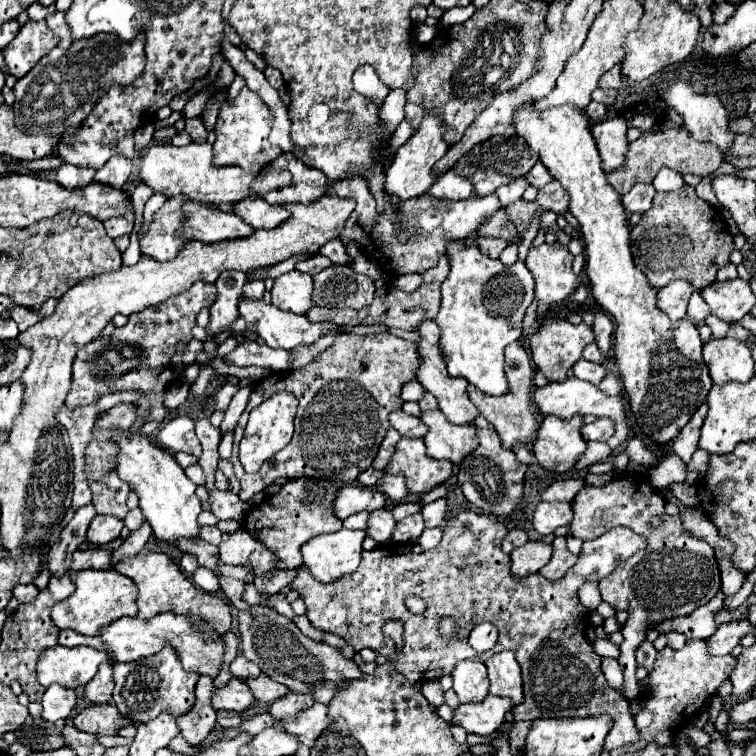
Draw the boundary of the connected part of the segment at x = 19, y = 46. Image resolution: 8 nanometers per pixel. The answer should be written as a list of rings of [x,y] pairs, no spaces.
[[[28,20],[16,38],[2,50],[8,70],[14,78],[26,76],[42,56],[58,46],[56,34],[46,26],[46,20]]]

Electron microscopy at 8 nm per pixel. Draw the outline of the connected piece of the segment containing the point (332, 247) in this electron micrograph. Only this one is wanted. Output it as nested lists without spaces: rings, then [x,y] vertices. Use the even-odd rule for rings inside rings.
[[[338,238],[326,242],[326,246],[322,246],[322,252],[320,254],[328,256],[332,260],[332,264],[340,264],[340,266],[346,266],[346,260],[350,260],[350,256],[346,254],[344,244]]]

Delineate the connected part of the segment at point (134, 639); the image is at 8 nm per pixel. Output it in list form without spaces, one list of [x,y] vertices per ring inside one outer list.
[[[160,614],[150,620],[140,620],[140,618],[120,618],[112,622],[110,626],[102,628],[100,638],[112,648],[114,658],[118,662],[134,662],[142,660],[146,656],[152,656],[164,648],[164,644],[170,644],[180,658],[182,666],[186,670],[194,670],[200,674],[208,674],[210,678],[216,678],[220,672],[222,664],[222,654],[224,654],[224,640],[216,642],[216,634],[206,636],[198,628],[190,626],[188,616],[176,616],[176,614]]]

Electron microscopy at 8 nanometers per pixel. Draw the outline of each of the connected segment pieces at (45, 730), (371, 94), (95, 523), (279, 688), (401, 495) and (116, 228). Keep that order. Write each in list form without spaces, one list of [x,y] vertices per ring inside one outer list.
[[[28,716],[22,728],[18,728],[14,734],[18,742],[30,746],[34,752],[46,752],[46,750],[58,750],[64,746],[62,734],[60,734],[62,726],[64,726],[64,720],[46,722],[42,718]]]
[[[362,66],[354,74],[354,90],[382,106],[382,100],[389,93],[389,88],[380,81],[372,66]]]
[[[94,516],[94,520],[90,522],[90,528],[88,528],[88,542],[90,544],[108,544],[112,540],[116,540],[120,536],[120,530],[122,530],[124,522],[114,518],[114,516]]]
[[[260,674],[258,678],[246,680],[246,684],[248,684],[250,690],[254,692],[254,696],[258,696],[258,702],[260,702],[260,704],[270,704],[270,702],[282,698],[282,696],[288,692],[286,686],[282,686],[282,684],[278,684],[278,682],[272,682],[272,680],[270,680],[268,676],[264,676],[264,674]]]
[[[384,474],[384,476],[378,480],[376,488],[378,488],[382,494],[386,494],[390,500],[394,500],[394,502],[400,502],[400,500],[404,500],[404,498],[408,496],[406,478],[404,478],[404,476]]]
[[[126,212],[124,216],[104,220],[104,226],[106,226],[106,232],[108,232],[112,238],[130,234],[132,228],[134,228],[134,214],[132,214],[132,212]]]

